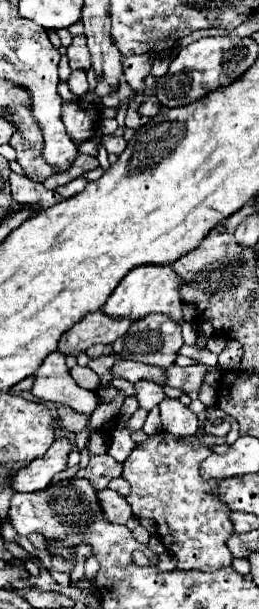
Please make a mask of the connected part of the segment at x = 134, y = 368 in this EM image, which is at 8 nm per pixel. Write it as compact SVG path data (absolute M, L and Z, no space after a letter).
M125 359L115 361L115 365L111 369L111 377L123 377L123 379L127 379L131 383L135 383L139 379L151 379L151 381L163 385L163 369L155 369L151 365L125 361Z

